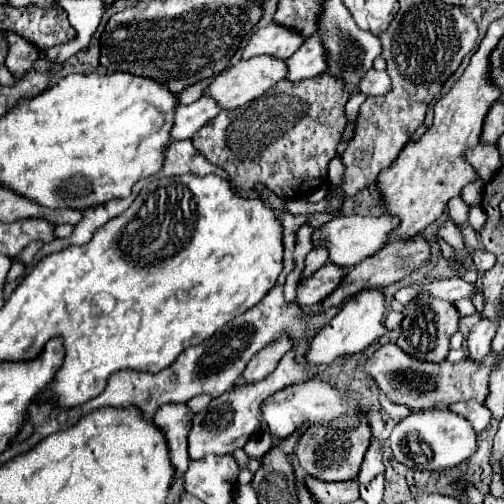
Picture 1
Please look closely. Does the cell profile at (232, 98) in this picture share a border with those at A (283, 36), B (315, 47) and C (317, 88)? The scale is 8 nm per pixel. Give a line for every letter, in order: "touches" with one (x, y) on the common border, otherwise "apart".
A: touches (264, 55)
B: touches (287, 69)
C: touches (254, 98)

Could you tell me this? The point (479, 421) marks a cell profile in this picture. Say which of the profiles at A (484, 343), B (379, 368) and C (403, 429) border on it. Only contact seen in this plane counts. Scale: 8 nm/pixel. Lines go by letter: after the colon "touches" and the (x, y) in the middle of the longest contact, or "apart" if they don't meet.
A: apart
B: touches (467, 400)
C: touches (463, 417)

